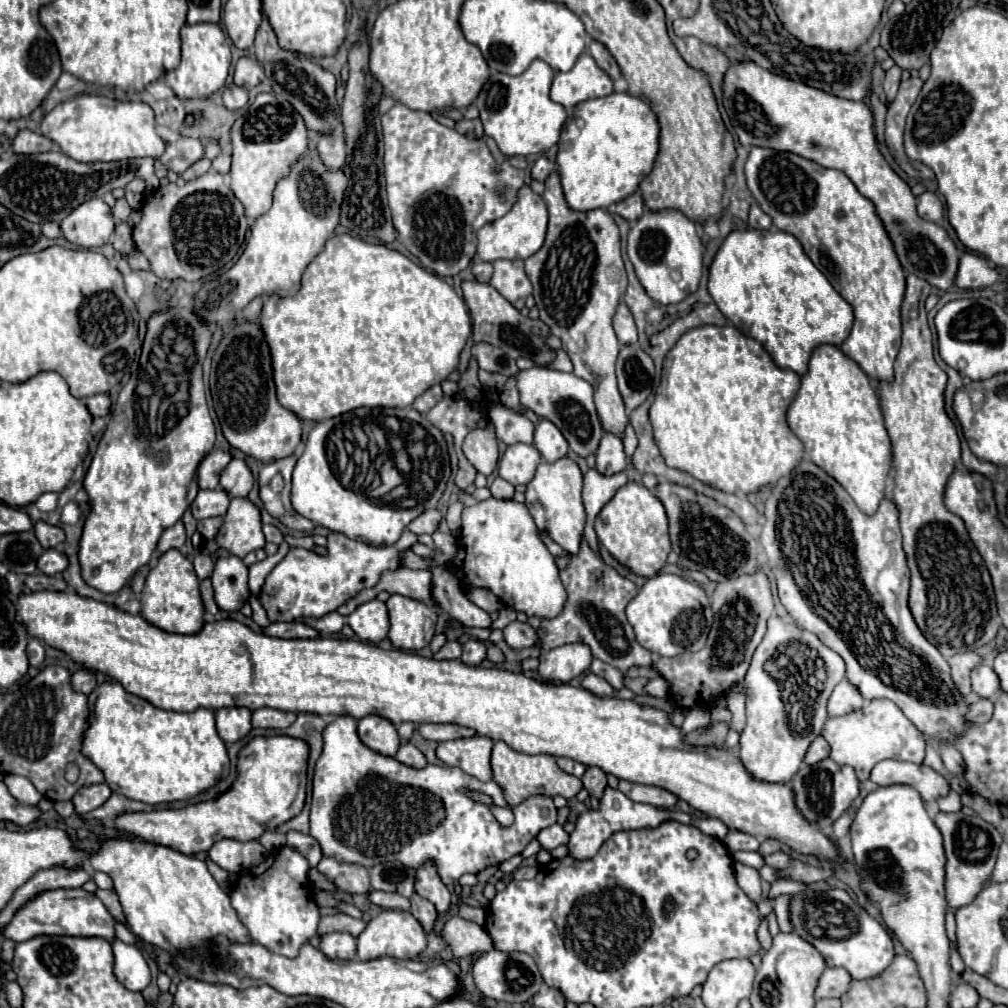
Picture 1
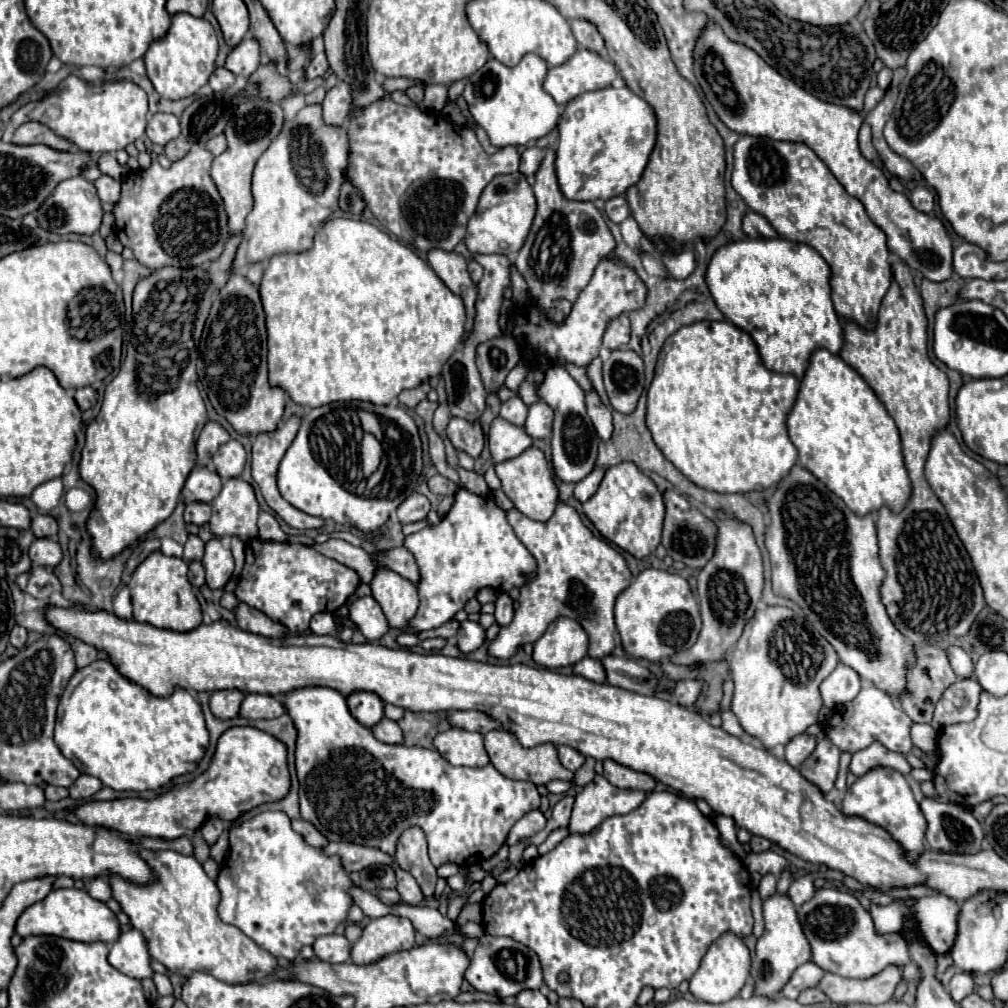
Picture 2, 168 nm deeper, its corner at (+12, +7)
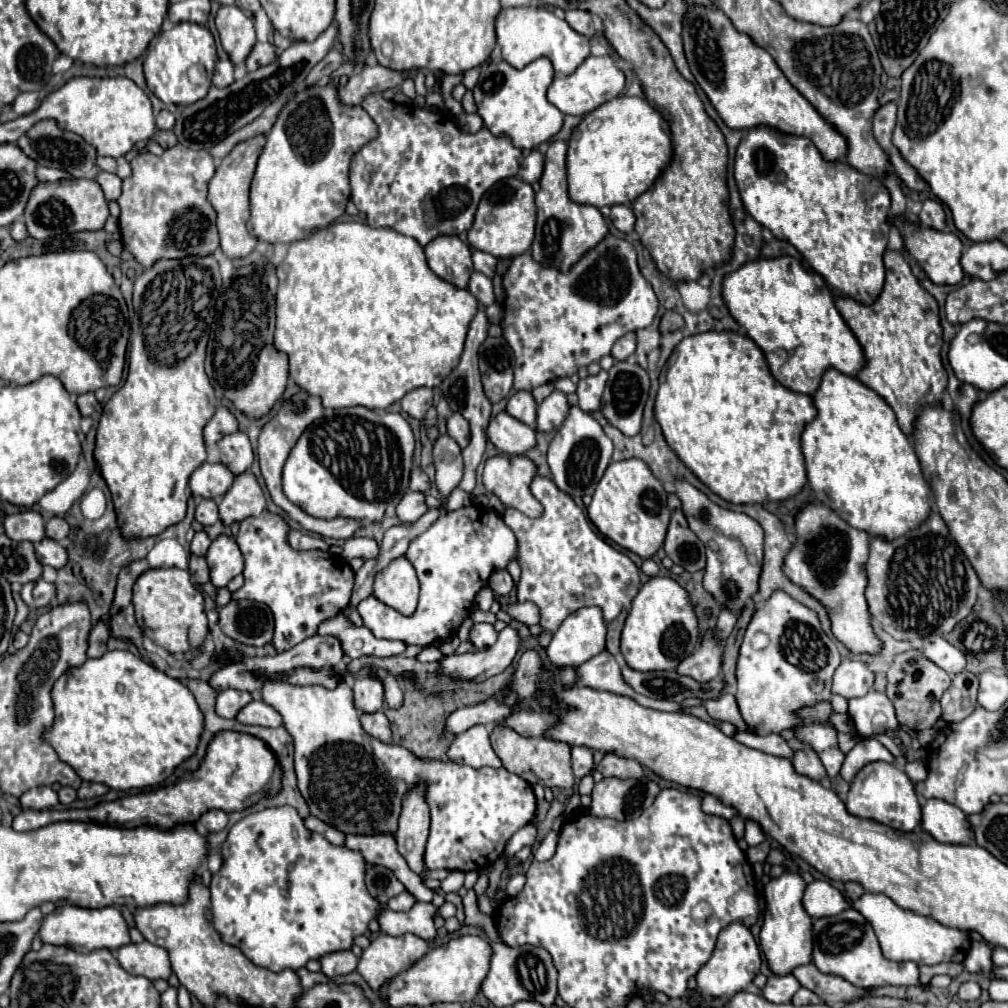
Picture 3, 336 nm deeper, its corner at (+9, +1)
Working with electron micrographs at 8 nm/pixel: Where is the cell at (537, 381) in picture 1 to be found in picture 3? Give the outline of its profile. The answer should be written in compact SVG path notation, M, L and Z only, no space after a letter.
M569 406L565 422L561 424L555 438L549 444L547 462L557 488L569 496L581 498L585 494L595 492L603 472L611 464L611 454L613 454L613 444L603 434L601 424L591 414L583 412L579 406Z

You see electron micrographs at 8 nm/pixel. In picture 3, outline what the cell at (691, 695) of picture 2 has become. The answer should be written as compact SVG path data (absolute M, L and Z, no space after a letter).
M707 634L701 640L701 648L685 658L685 662L681 662L681 674L695 678L697 682L705 684L711 682L719 676L721 672L721 648L717 646L715 634Z

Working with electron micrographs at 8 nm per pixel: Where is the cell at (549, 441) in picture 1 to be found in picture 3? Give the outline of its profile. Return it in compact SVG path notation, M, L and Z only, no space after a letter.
M553 392L549 398L543 400L543 404L537 408L537 430L539 432L553 432L561 426L569 410L567 396L563 392Z

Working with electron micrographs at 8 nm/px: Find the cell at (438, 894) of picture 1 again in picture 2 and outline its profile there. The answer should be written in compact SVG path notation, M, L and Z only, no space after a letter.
M406 828L396 844L396 862L400 868L408 870L420 884L424 896L432 896L436 888L436 868L432 866L426 850L426 836L420 828Z

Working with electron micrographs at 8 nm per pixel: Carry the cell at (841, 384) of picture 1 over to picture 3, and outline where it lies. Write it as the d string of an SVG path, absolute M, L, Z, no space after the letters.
M829 368L817 392L813 394L817 416L805 426L801 434L801 450L805 456L807 478L817 500L831 506L853 528L865 530L871 536L885 536L887 540L899 538L911 528L917 528L931 512L931 488L923 478L919 458L911 440L901 432L891 406L871 388L857 378Z

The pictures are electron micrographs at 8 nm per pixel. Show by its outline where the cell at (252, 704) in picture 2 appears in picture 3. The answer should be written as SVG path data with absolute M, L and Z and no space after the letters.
M261 700L249 702L249 704L237 714L237 720L239 720L241 724L259 724L259 726L269 726L269 728L277 728L277 726L283 724L281 714L279 714L273 706L261 702Z

